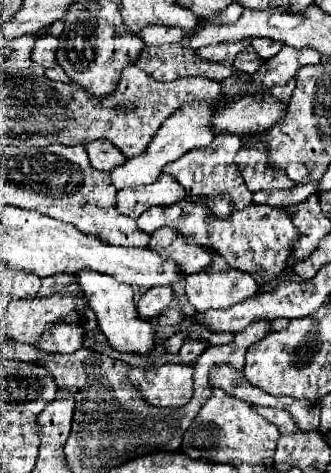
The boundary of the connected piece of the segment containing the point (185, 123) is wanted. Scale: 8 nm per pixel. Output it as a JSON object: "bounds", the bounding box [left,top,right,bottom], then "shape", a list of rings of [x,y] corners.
{"bounds":[110,107,212,189],"shape":[[[182,107],[182,111],[178,111],[178,115],[172,115],[170,119],[166,119],[166,123],[160,127],[158,135],[148,143],[146,151],[142,151],[140,155],[136,155],[132,159],[126,159],[124,165],[118,165],[110,171],[110,179],[112,179],[114,187],[122,189],[122,187],[130,187],[130,185],[150,183],[150,181],[158,179],[158,175],[166,163],[182,157],[186,151],[210,145],[212,135],[210,135],[210,127],[206,127],[206,119],[202,119],[202,111],[206,111],[206,107]]]}

